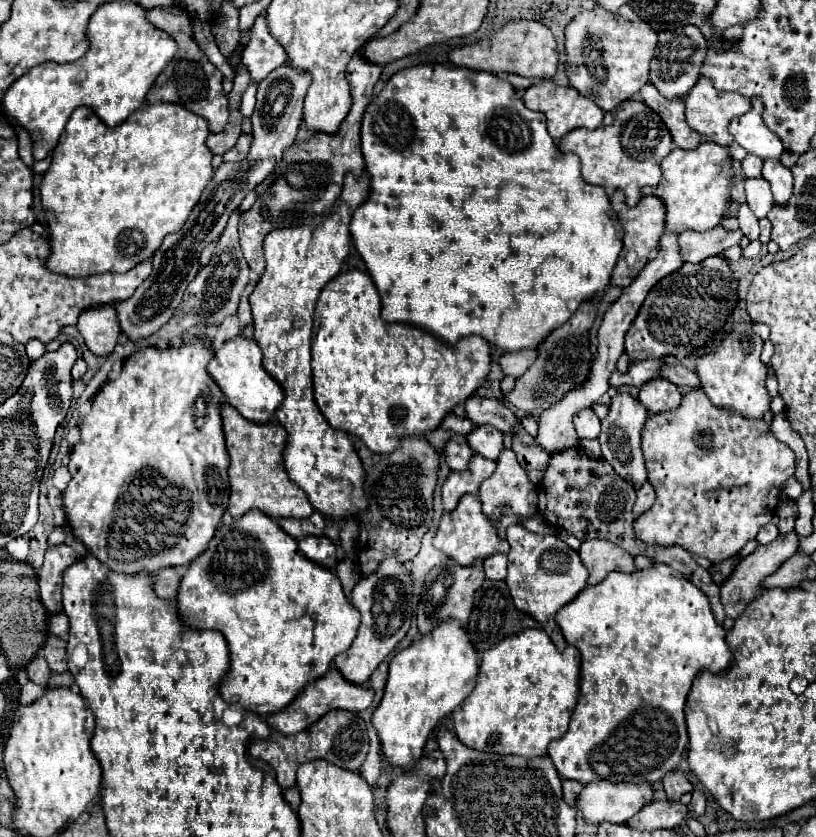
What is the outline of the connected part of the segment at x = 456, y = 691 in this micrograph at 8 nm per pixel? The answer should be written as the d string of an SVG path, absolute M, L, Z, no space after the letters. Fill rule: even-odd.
M448 618L418 642L400 650L388 666L382 702L374 710L372 724L380 736L384 756L400 770L412 770L422 758L424 744L436 724L448 716L474 690L478 680L478 652L460 620Z

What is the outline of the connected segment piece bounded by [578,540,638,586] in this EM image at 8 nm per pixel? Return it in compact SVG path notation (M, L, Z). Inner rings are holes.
M586 540L578 550L584 566L590 572L588 584L602 582L610 572L636 572L634 556L608 540Z

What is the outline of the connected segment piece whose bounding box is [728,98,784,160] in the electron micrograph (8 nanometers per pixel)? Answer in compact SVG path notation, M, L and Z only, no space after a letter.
M752 98L752 110L750 110L748 114L740 116L740 118L734 118L734 120L728 124L728 132L734 136L734 140L736 140L746 152L760 156L762 160L764 160L764 158L776 158L776 160L780 160L780 156L782 156L782 152L784 152L784 146L782 146L780 138L778 138L776 134L772 134L772 132L764 126L764 120L760 118L760 110L762 110L760 98Z

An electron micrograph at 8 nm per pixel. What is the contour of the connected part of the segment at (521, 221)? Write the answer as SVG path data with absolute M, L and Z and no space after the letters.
M418 64L404 68L396 72L366 106L360 138L370 178L370 194L366 202L354 210L350 232L382 298L382 318L386 322L414 324L448 344L476 334L506 352L514 352L522 348L538 348L544 336L570 320L582 302L592 300L594 294L610 286L610 274L620 254L624 230L620 230L620 222L616 222L612 214L608 196L600 186L592 186L582 180L580 160L574 154L560 154L554 140L546 134L546 118L540 112L528 110L508 80L500 80L488 72L444 64Z

